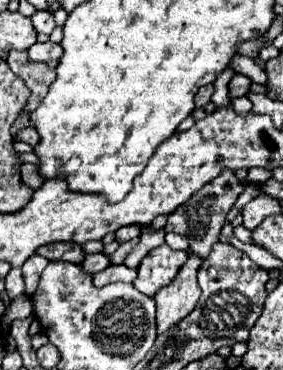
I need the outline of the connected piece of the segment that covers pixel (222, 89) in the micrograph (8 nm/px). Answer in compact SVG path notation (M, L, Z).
M228 66L222 74L216 76L216 80L214 80L214 94L212 94L212 100L210 100L216 108L222 108L222 106L228 106L228 104L230 104L228 82L230 82L230 78L232 78L234 74L236 74L236 72L232 70L232 66Z

